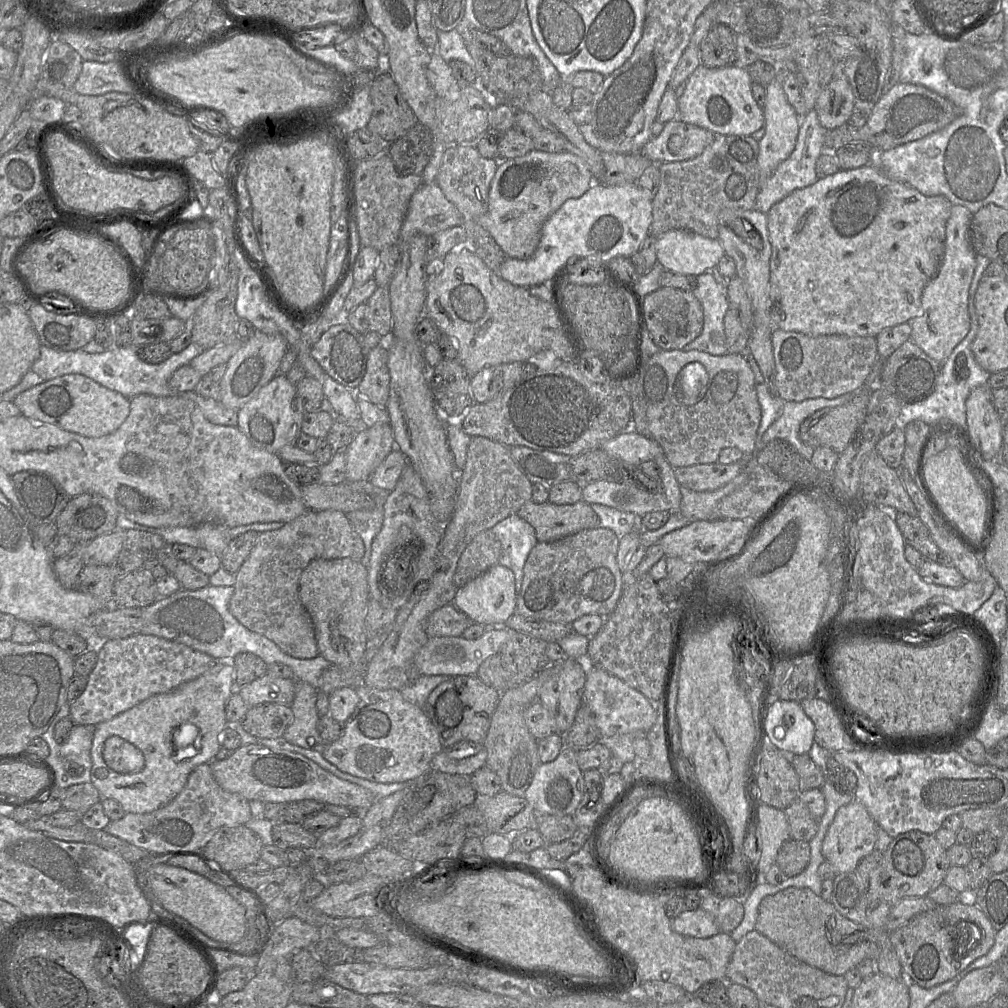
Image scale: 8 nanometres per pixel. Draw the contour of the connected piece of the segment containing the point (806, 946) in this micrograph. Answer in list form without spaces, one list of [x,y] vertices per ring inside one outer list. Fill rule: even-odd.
[[[789,887],[762,899],[755,930],[810,966],[828,974],[845,975],[865,959],[876,960],[879,946],[868,924],[855,923],[808,888]]]

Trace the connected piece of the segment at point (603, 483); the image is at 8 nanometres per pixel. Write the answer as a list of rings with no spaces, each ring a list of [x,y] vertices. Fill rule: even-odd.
[[[596,480],[583,484],[582,500],[639,516],[652,511],[670,511],[670,504],[664,493],[649,493],[633,485],[611,480]]]

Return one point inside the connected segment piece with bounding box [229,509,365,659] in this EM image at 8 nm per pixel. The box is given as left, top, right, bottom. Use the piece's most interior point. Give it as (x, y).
(266, 600)

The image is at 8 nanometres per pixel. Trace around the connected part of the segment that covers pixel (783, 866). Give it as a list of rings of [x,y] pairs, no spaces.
[[[790,838],[780,847],[775,863],[782,873],[789,878],[802,873],[808,866],[809,861],[809,842]]]

